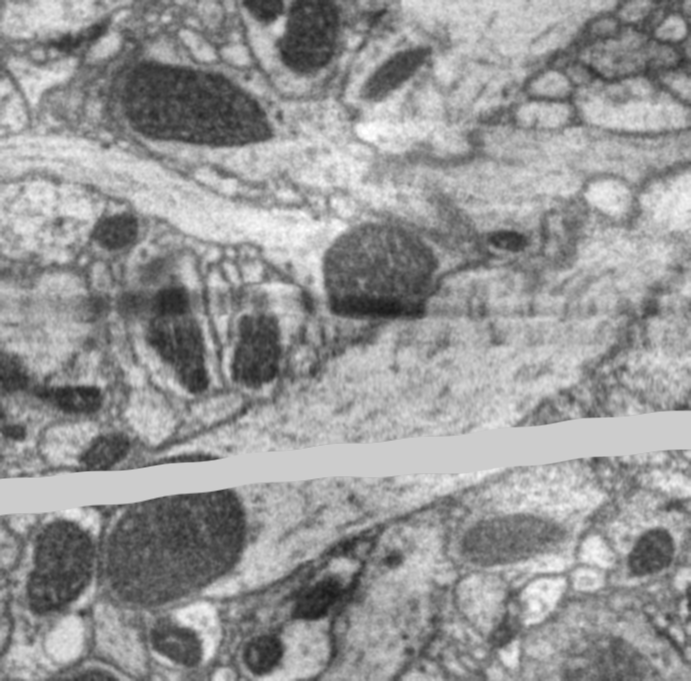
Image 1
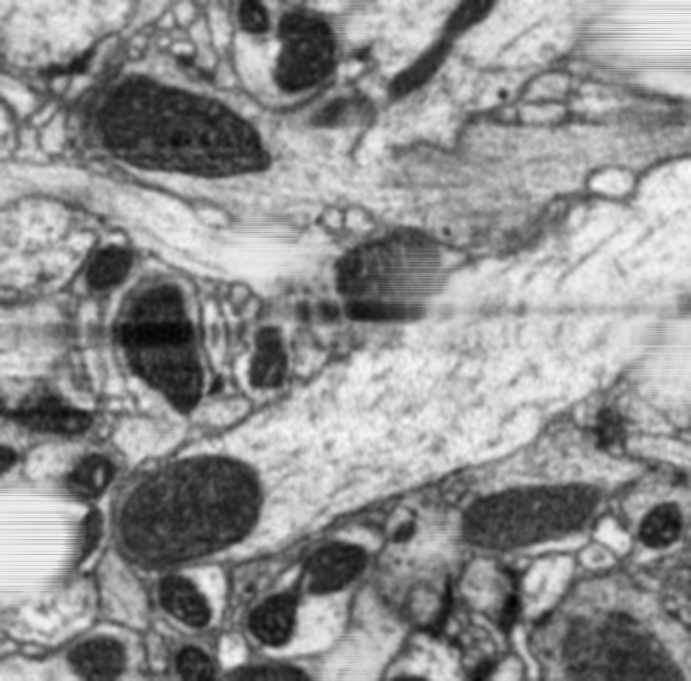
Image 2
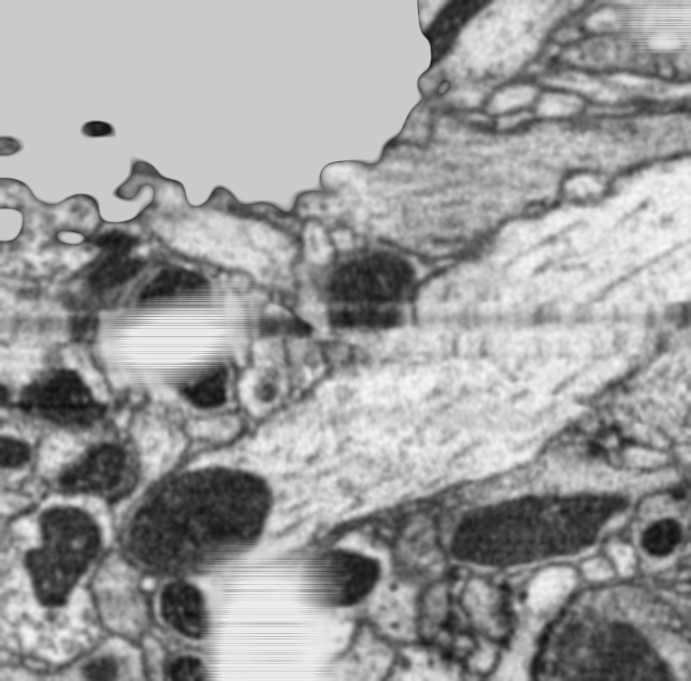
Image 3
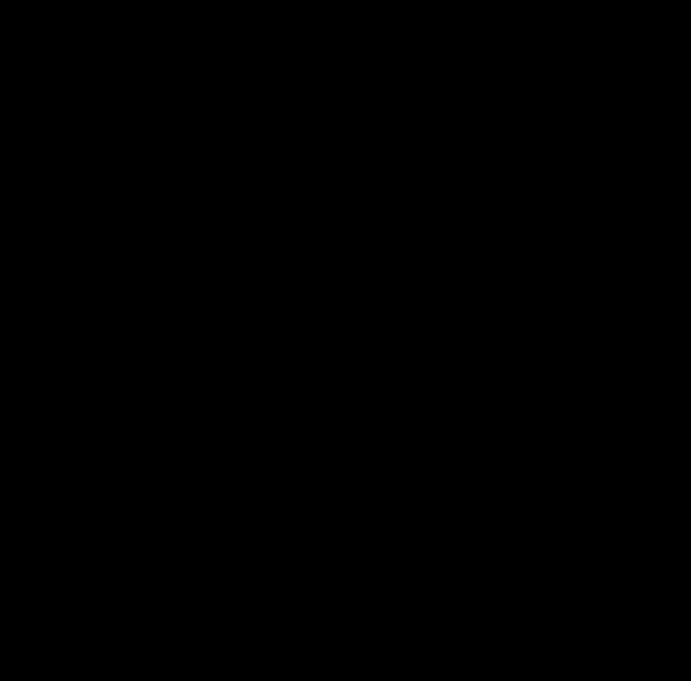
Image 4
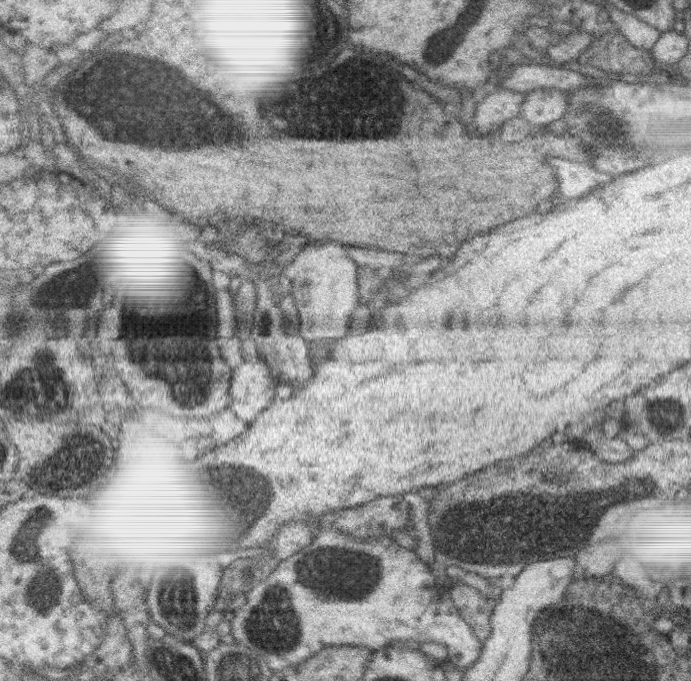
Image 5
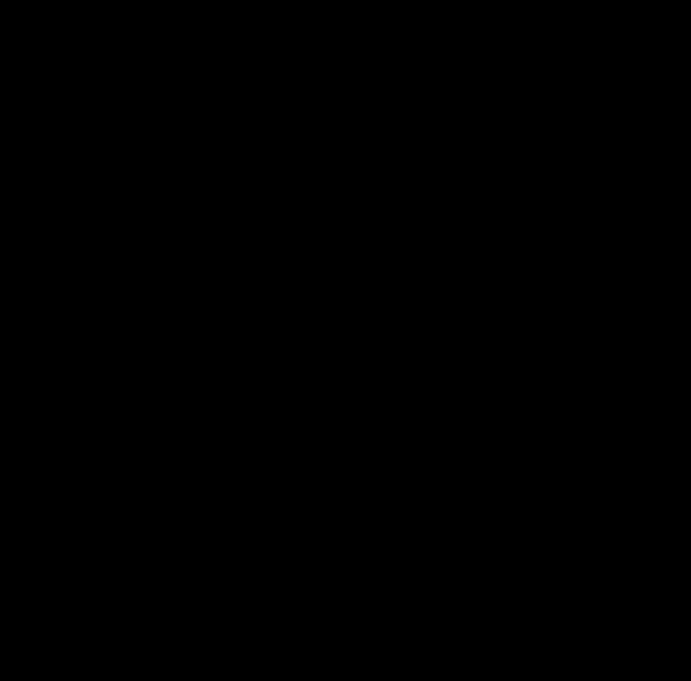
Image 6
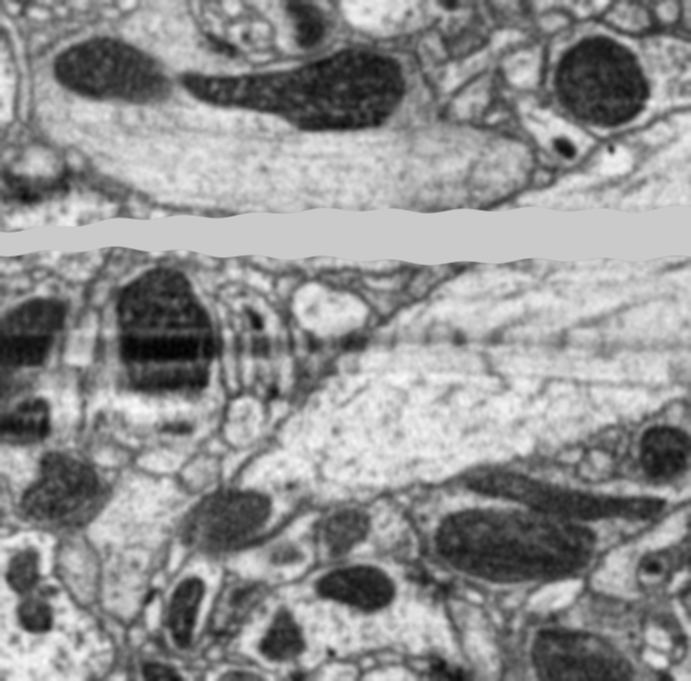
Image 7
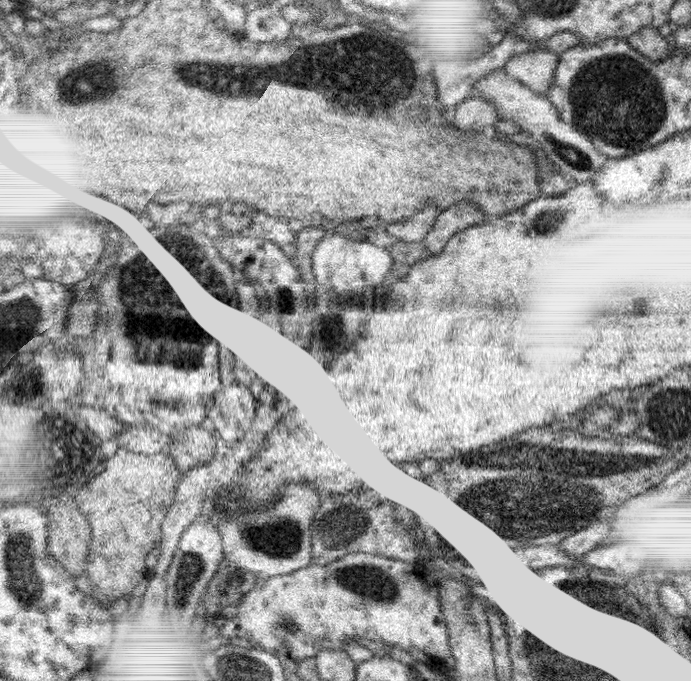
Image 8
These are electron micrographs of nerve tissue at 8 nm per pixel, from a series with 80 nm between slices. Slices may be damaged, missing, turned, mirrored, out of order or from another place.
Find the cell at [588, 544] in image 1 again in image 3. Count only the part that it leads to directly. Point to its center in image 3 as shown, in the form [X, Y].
[622, 553]

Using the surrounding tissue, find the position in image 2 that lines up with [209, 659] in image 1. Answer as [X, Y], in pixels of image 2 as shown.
[215, 624]

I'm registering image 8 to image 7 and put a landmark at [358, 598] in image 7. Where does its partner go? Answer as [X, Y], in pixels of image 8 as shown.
[355, 590]

